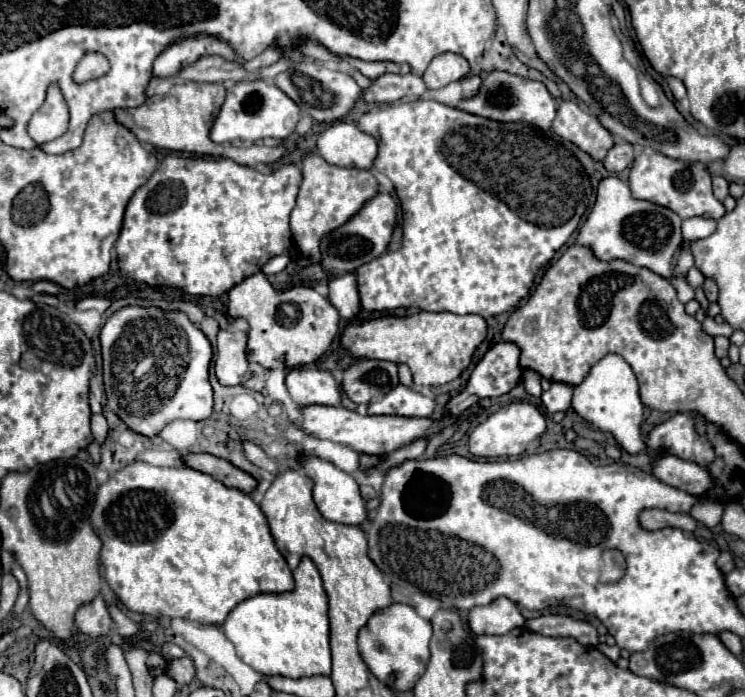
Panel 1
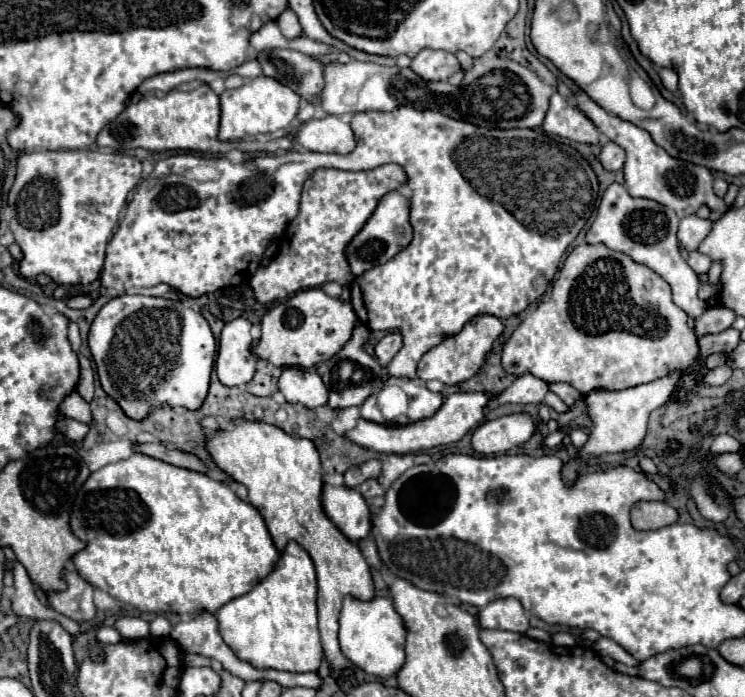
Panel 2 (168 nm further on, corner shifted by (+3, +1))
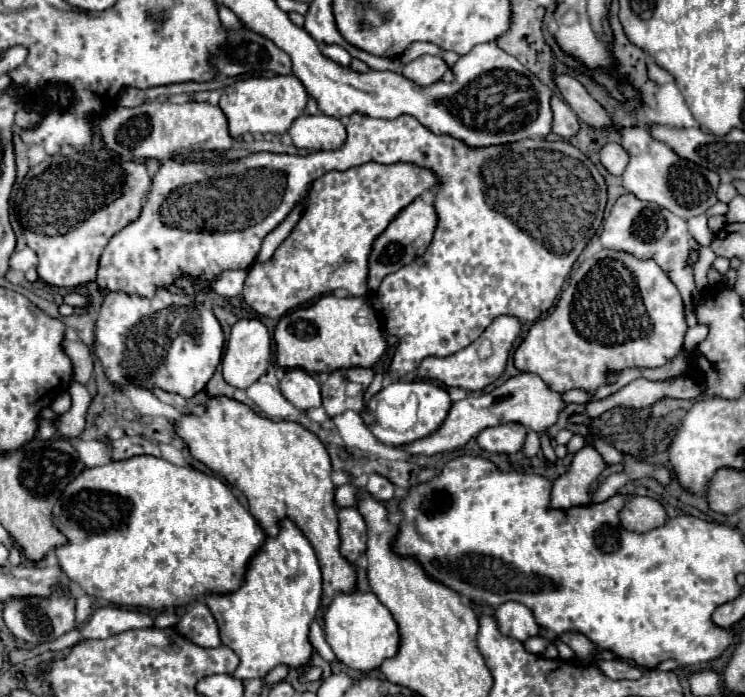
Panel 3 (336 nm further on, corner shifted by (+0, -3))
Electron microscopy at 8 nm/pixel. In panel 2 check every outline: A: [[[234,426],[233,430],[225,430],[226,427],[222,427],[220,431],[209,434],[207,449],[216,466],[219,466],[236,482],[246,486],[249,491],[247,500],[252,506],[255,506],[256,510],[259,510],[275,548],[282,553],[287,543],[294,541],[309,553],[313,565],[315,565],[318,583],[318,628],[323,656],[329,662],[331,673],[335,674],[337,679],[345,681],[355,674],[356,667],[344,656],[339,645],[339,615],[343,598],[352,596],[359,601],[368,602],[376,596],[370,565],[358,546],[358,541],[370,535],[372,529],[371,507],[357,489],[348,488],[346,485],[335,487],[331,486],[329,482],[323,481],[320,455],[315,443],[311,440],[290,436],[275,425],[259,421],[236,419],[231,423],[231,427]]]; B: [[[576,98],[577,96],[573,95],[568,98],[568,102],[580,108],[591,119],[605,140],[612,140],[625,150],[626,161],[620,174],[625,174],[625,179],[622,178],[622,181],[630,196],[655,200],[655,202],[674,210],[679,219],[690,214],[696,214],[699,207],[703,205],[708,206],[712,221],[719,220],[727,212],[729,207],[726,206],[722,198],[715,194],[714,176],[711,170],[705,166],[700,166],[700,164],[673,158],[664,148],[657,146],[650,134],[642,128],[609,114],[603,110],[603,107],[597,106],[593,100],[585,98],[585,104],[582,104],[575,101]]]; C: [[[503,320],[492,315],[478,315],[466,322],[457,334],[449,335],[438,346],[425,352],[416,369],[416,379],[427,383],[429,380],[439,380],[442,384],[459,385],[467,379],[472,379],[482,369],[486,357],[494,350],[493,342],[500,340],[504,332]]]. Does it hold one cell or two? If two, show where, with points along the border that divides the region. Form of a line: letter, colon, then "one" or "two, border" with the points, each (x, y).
A: two, border (324, 482), (320, 492), (324, 513), (350, 539), (357, 543)
B: one
C: one

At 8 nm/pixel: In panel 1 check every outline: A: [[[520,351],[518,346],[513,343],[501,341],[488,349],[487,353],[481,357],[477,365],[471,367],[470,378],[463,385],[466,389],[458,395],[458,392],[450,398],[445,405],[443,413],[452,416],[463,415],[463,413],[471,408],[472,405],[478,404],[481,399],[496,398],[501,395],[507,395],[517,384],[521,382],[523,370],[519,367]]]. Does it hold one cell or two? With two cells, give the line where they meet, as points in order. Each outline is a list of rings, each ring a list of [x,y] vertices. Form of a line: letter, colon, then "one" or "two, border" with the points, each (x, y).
A: one

